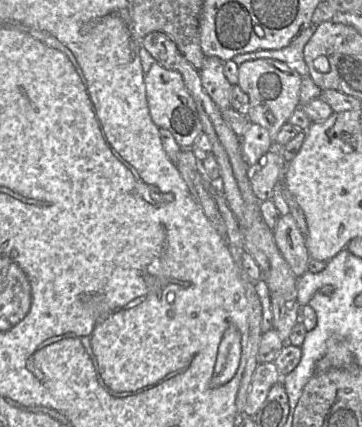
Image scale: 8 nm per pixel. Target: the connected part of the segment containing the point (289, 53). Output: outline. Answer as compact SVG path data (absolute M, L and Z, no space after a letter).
M312 24L303 30L286 47L275 50L261 50L261 52L265 52L265 58L276 59L286 63L291 69L296 70L301 77L308 76L309 70L304 60L303 50L308 40L314 34L316 26Z

